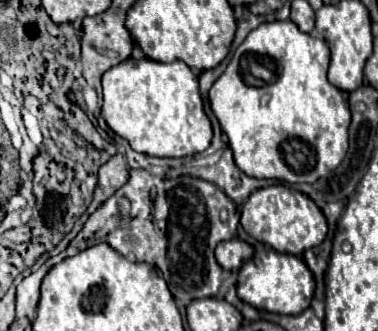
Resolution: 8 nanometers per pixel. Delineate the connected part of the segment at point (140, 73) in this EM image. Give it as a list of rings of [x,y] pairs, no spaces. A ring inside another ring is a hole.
[[[149,58],[125,60],[103,74],[103,108],[107,126],[129,142],[135,152],[159,158],[193,156],[209,148],[213,130],[203,110],[199,82],[193,70],[175,60],[171,64]]]

